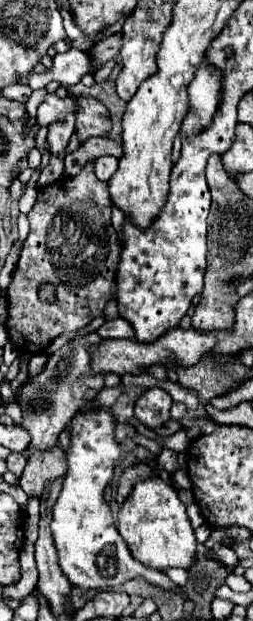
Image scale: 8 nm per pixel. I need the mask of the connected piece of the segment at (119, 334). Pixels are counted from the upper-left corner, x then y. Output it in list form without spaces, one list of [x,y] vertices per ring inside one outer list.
[[[123,318],[107,320],[101,328],[97,328],[97,334],[101,338],[135,338],[135,332],[131,332],[131,324]]]

